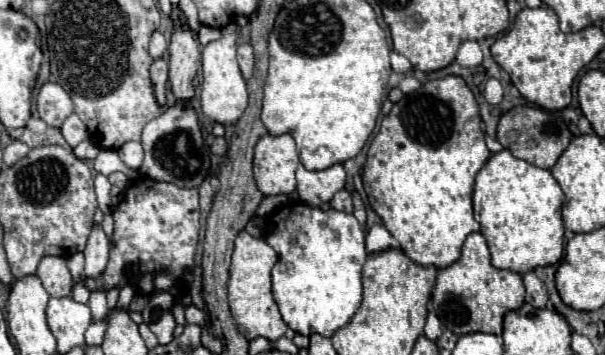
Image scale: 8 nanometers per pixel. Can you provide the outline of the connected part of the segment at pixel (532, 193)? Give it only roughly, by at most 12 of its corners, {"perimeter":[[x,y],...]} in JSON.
{"perimeter":[[490,155],[474,217],[492,265],[524,275],[564,253],[548,169]]}

